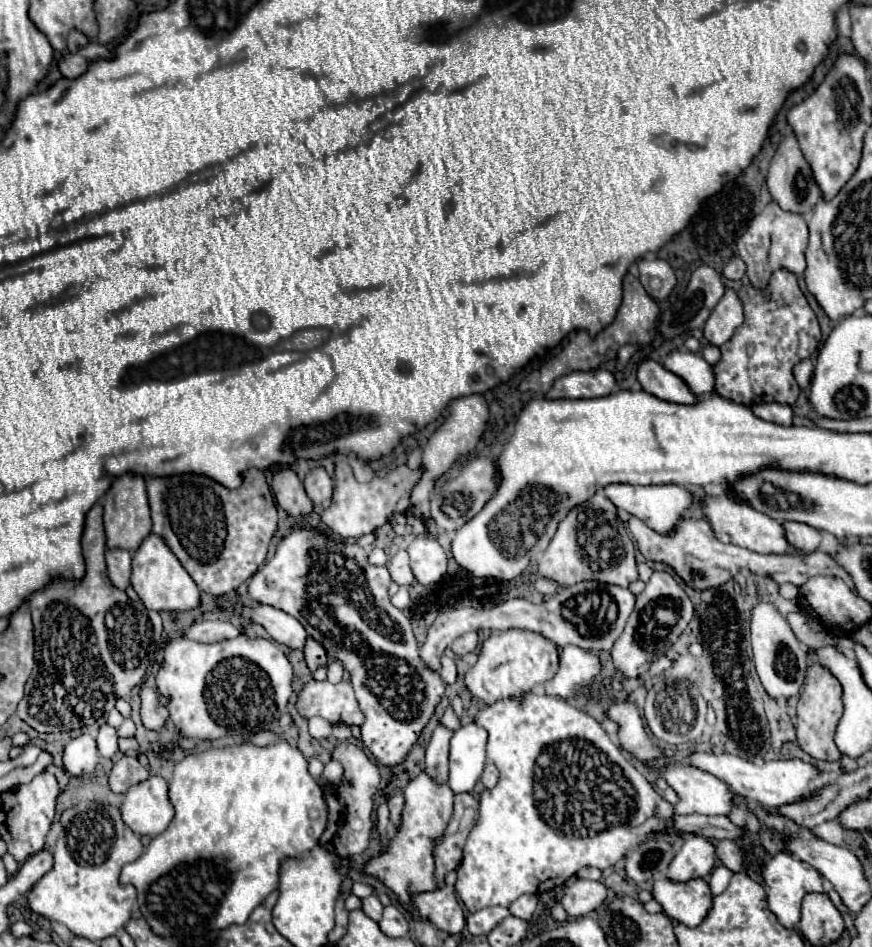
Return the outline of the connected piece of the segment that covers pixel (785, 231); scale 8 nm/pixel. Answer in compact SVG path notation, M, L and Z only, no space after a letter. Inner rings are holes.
M776 202L768 204L762 214L758 214L752 222L748 232L738 240L738 254L746 262L746 274L754 288L768 288L768 280L772 272L784 268L792 274L802 274L806 268L804 262L804 250L808 244L808 228L804 218L798 218L798 214L786 214Z

